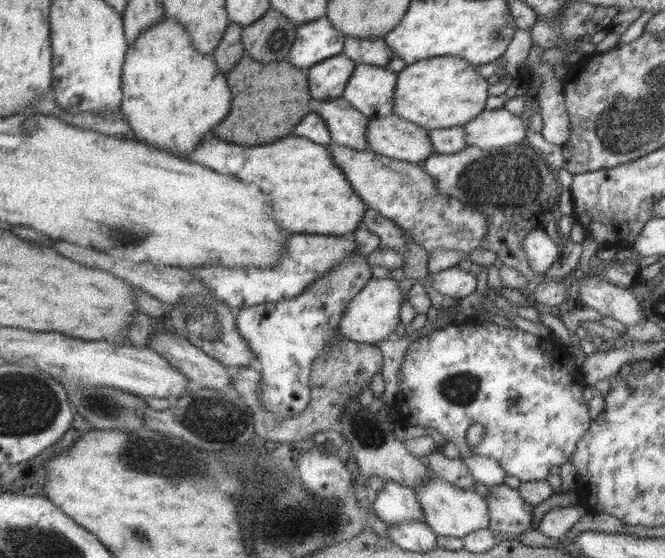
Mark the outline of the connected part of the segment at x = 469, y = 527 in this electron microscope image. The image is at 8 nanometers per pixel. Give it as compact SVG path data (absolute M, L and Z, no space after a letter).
M429 478L423 482L416 491L417 503L423 511L423 521L437 535L444 535L448 539L451 537L461 538L467 533L479 530L488 526L489 511L485 498L469 489L457 488L441 481L439 478Z

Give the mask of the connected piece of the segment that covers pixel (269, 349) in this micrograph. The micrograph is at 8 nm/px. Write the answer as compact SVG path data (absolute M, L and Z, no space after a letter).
M355 253L311 281L293 298L241 307L234 311L236 331L247 343L260 367L261 385L258 386L260 389L256 397L263 410L273 416L293 416L306 407L310 364L319 353L326 351L333 335L340 335L338 322L342 310L370 279L370 271L366 257Z

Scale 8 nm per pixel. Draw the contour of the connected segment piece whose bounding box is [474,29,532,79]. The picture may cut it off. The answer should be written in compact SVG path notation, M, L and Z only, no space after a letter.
M516 29L515 34L513 34L511 41L509 41L505 52L503 52L500 58L487 64L477 65L474 67L474 71L481 78L486 79L494 74L497 69L503 69L504 74L510 75L513 79L521 74L531 43L530 32Z

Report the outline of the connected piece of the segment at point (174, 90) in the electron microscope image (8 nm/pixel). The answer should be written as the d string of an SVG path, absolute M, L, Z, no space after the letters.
M165 15L128 44L121 70L124 119L137 139L160 151L192 151L230 109L231 92L212 55L197 51L183 28Z

